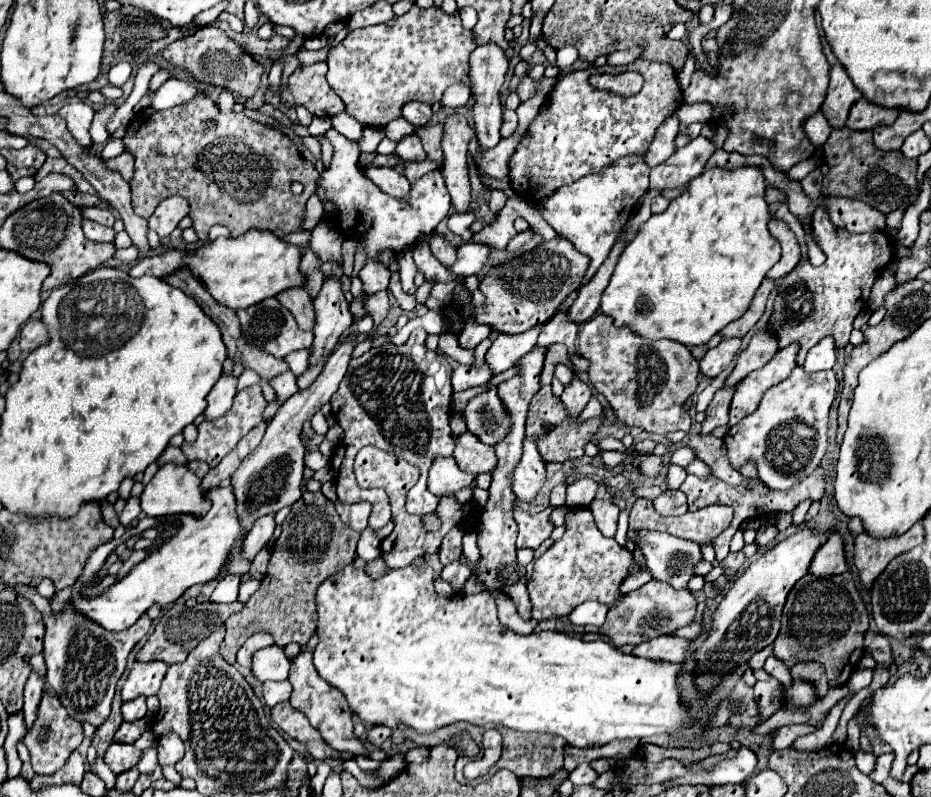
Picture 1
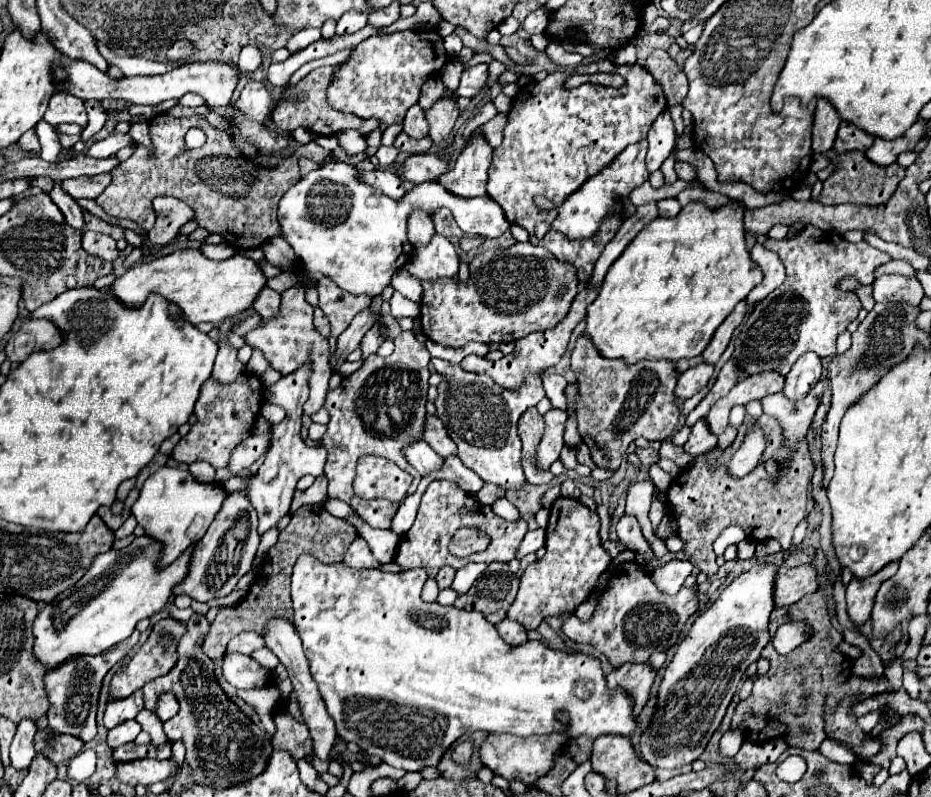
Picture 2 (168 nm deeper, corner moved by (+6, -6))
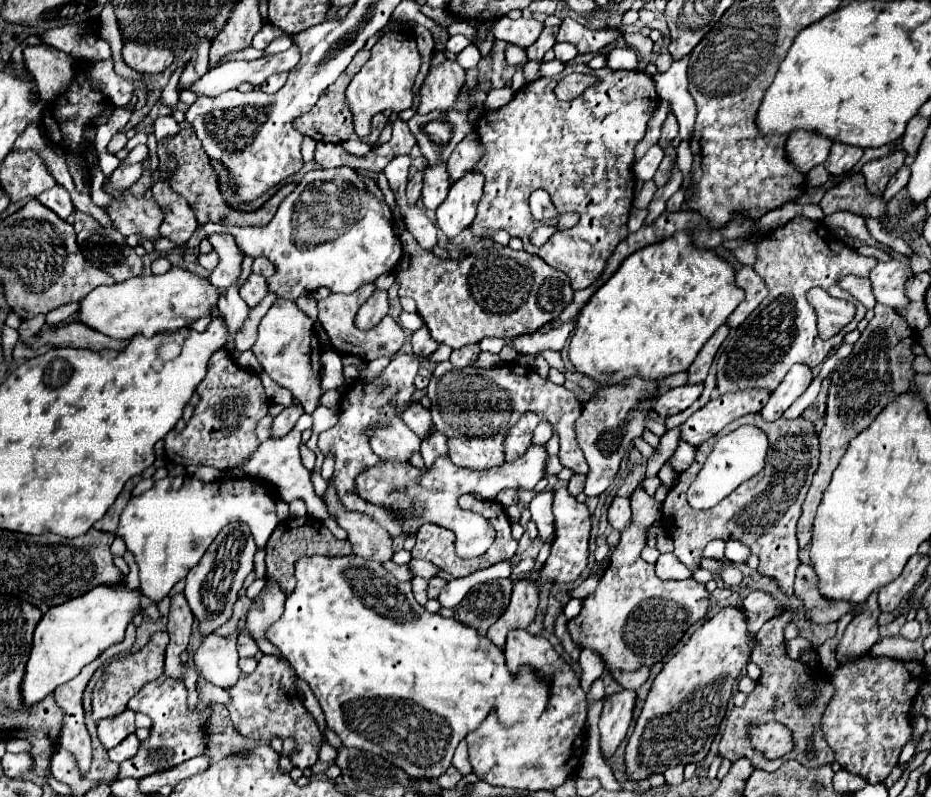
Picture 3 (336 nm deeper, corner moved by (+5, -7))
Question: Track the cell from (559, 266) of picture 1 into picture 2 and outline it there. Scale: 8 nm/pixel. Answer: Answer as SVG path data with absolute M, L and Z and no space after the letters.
M530 242L486 250L468 268L470 278L466 282L454 282L452 278L422 282L422 332L442 346L460 348L470 340L484 344L516 342L534 330L556 326L568 314L576 296L576 270L556 262L548 250Z

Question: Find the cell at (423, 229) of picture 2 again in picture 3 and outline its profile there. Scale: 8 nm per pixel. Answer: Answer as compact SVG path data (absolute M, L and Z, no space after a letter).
M417 171L415 177L409 179L409 183L407 183L407 199L409 199L409 205L415 205L417 199L419 199L419 195L421 195L421 179L423 179L423 175L421 175L421 171Z

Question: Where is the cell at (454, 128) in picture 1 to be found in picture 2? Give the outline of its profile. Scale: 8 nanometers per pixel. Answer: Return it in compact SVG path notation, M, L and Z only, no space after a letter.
M442 96L432 104L430 110L426 110L426 120L430 122L430 138L436 144L446 144L446 136L450 136L458 114L460 110L454 96Z

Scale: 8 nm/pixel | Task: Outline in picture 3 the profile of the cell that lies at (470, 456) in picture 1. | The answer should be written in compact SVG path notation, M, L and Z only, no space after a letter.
M413 403L413 405L403 413L401 419L403 419L403 421L407 423L407 427L409 427L413 433L417 433L421 439L425 439L427 435L431 435L431 431L433 431L431 413L429 413L429 409L425 409L421 403Z

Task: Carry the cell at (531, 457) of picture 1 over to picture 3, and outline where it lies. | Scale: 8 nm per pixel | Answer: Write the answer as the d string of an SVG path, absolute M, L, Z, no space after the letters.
M443 361L433 371L427 397L431 399L435 429L447 435L449 459L459 467L483 471L505 463L505 435L509 433L509 427L517 423L523 411L535 411L539 415L545 415L557 429L561 463L575 473L587 473L589 469L585 457L581 455L581 449L577 447L575 435L575 421L581 415L581 403L577 401L573 391L543 381L533 367L507 363L495 369L459 369L449 361Z

